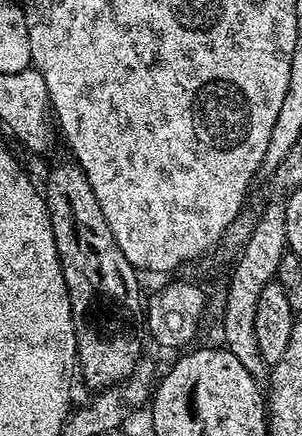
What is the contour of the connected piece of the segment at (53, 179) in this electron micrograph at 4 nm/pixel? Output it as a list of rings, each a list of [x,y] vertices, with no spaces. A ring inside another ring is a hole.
[[[78,165],[71,166],[54,168],[48,175],[48,184],[43,184],[42,194],[48,204],[60,268],[72,305],[78,371],[92,389],[103,389],[122,382],[142,358],[141,276],[126,261],[126,253],[118,249],[118,241],[110,233],[102,205],[98,205],[84,171]]]

